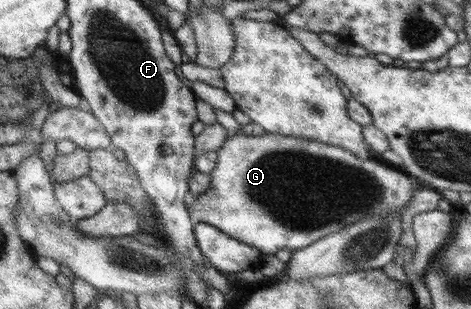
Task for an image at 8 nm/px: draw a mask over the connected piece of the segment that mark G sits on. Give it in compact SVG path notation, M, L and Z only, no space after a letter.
M238 132L232 137L227 137L224 144L220 147L220 150L217 150L217 163L210 174L210 180L212 180L212 182L210 182L210 189L208 189L208 191L192 200L192 203L188 204L188 202L186 202L186 208L191 218L194 218L194 220L197 219L198 223L210 224L210 226L218 228L218 230L225 232L228 236L231 236L231 238L255 247L259 250L261 255L276 255L279 250L284 248L296 250L308 247L310 244L316 242L316 240L324 238L324 236L328 236L333 232L338 232L342 230L342 228L354 225L364 219L370 219L370 217L386 218L386 216L390 216L392 213L402 214L402 211L408 207L408 203L412 200L414 191L420 186L420 182L418 182L415 177L411 178L411 176L407 175L402 169L394 168L384 162L380 163L369 158L362 160L348 150L321 143L320 141L272 134L271 132L267 132L264 136L246 136Z

